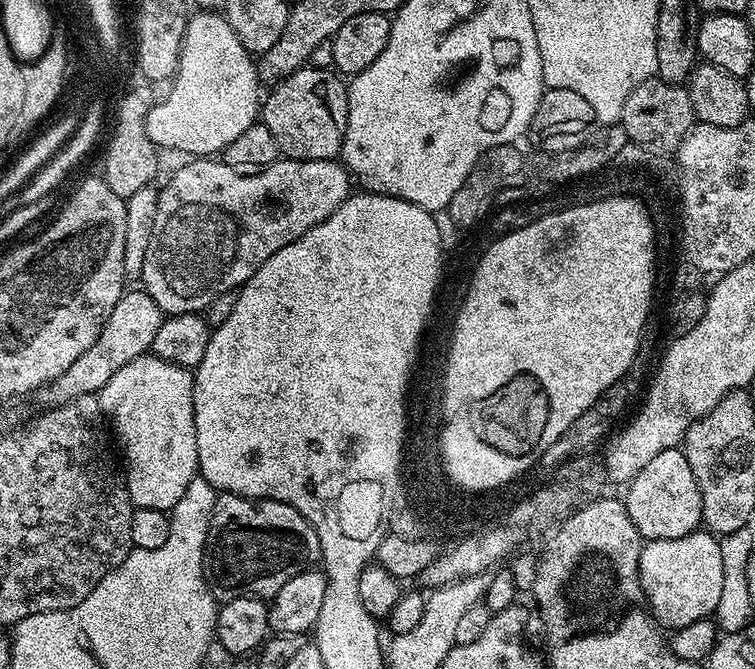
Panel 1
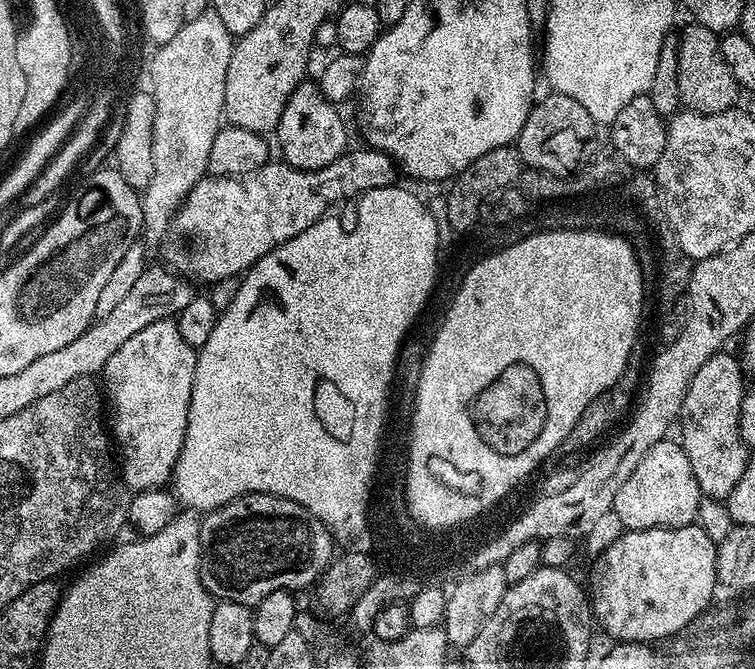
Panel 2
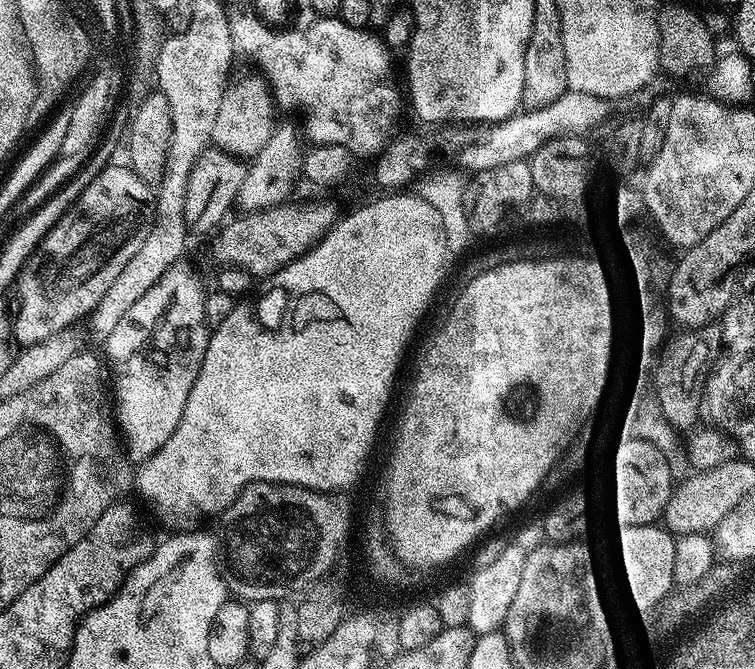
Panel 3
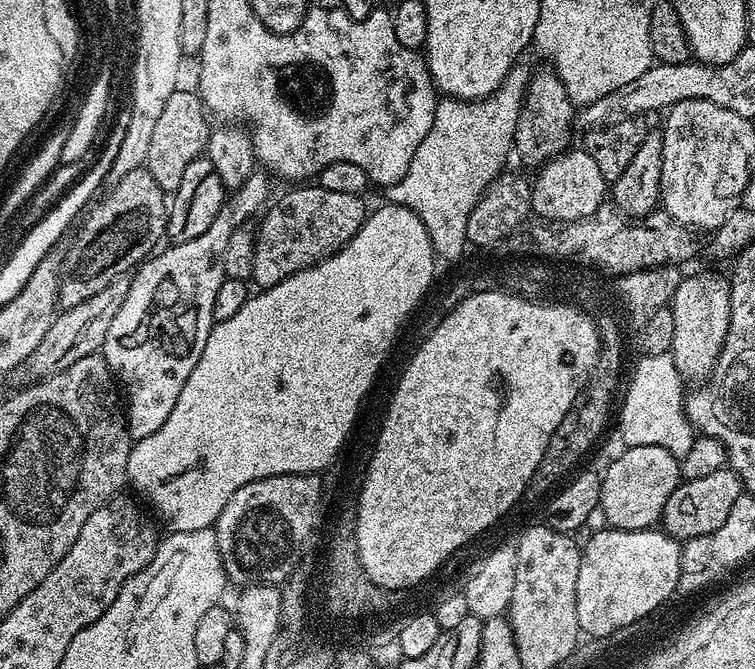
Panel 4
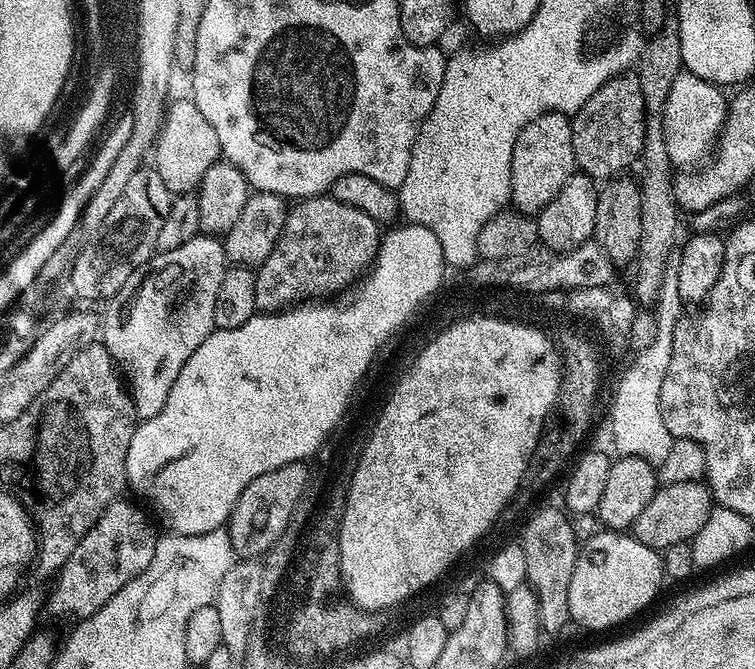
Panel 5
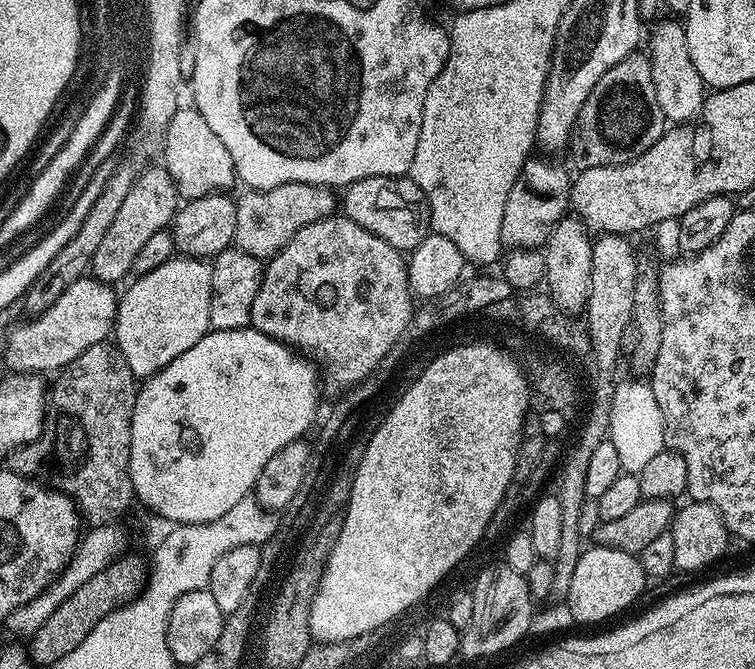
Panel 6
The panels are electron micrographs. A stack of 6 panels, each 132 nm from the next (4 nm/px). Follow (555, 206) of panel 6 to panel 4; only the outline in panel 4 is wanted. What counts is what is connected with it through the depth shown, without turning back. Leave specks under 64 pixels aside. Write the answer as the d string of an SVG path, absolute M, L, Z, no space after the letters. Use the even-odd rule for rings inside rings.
M533 71L528 77L528 87L524 93L524 102L520 105L520 117L516 123L516 139L514 141L515 155L520 155L520 160L531 170L539 170L544 167L548 161L559 156L561 152L569 151L570 144L568 139L574 133L574 105L572 99L568 97L566 86L562 78L556 71L548 72Z

